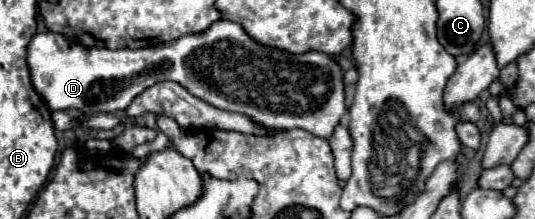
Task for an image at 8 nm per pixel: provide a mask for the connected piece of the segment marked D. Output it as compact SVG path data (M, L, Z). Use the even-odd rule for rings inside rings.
M216 21L204 33L184 35L180 39L160 43L144 49L108 49L108 47L84 47L78 41L66 39L60 33L36 33L28 45L28 67L36 93L46 101L50 111L80 111L90 117L96 113L124 111L136 95L150 85L170 79L180 83L190 95L226 111L246 113L268 129L306 129L316 137L330 137L340 117L346 113L344 103L344 71L326 53L310 51L304 55L282 53L250 41L246 31L232 21Z

